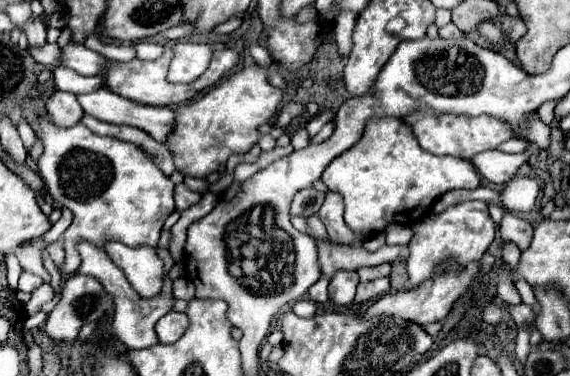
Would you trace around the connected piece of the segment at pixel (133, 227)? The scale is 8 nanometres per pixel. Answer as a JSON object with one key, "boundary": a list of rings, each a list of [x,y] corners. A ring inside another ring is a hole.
{"boundary":[[[24,111],[24,119],[32,125],[38,141],[42,143],[42,155],[38,159],[38,175],[42,177],[48,193],[60,207],[68,207],[74,213],[74,221],[64,233],[66,259],[58,271],[72,275],[78,267],[78,253],[74,253],[74,241],[94,241],[102,247],[102,241],[120,241],[124,245],[158,245],[160,231],[174,207],[174,183],[166,177],[136,145],[114,137],[102,137],[92,133],[86,125],[58,127],[50,121],[50,115],[32,117]]]}

